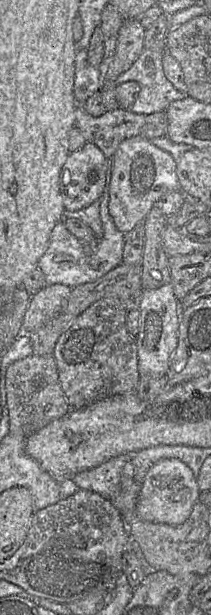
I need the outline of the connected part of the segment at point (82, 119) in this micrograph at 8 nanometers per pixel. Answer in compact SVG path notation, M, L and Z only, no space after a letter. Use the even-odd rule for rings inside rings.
M77 105L75 110L75 124L87 142L96 145L107 159L112 159L119 144L132 137L142 137L152 140L156 137L166 136L167 116L165 111L156 112L150 115L136 114L129 109L117 108L107 111L99 117L89 115L83 105Z

